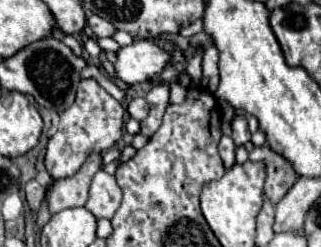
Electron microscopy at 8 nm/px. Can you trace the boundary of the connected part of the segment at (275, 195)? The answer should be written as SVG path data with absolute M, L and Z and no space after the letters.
M269 144L255 146L249 154L251 160L263 160L267 164L267 180L265 180L265 196L275 206L289 188L297 182L297 174L287 158L273 152Z

